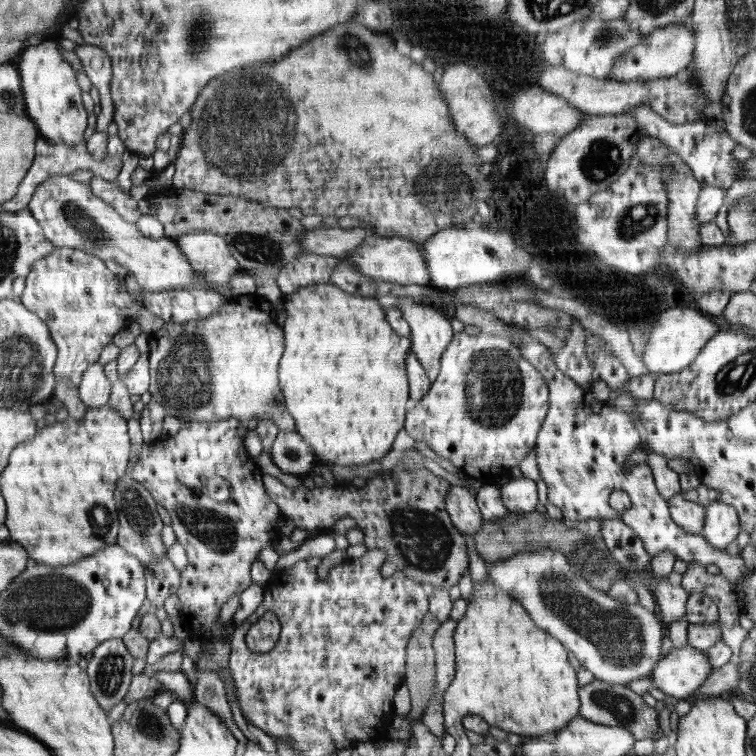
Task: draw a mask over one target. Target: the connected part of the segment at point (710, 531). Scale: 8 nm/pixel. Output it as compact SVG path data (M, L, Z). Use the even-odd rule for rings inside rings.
M718 500L711 502L705 510L706 520L701 535L709 541L712 548L724 551L741 531L737 510Z

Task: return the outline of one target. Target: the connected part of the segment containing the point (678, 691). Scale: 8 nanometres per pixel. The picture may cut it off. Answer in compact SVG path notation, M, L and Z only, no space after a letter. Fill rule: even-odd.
M691 647L673 648L655 665L648 678L664 695L686 699L708 680L712 673L708 654L703 649Z

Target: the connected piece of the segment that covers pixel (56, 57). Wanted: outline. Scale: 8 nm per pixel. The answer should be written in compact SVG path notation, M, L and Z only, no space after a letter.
M43 38L41 43L25 48L18 62L18 73L21 74L21 90L26 98L27 117L36 124L41 139L56 145L67 145L74 149L84 140L88 128L88 112L82 104L80 86L74 78L75 70L60 56L60 44Z

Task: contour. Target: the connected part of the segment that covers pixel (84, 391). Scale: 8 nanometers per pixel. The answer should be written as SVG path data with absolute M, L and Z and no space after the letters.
M96 362L84 371L77 388L82 402L87 407L100 408L106 405L110 398L112 382L104 374L103 365Z

